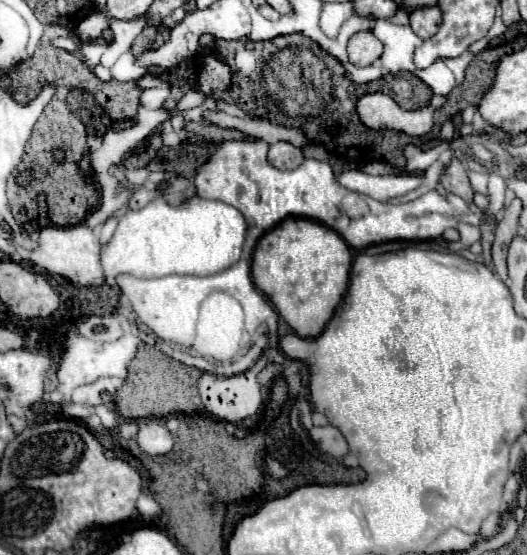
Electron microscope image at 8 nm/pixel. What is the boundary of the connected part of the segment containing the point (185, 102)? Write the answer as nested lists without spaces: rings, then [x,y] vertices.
[[[192,87],[177,103],[175,111],[184,111],[204,105],[204,94]]]

